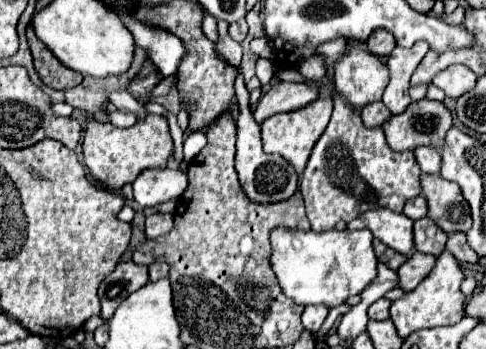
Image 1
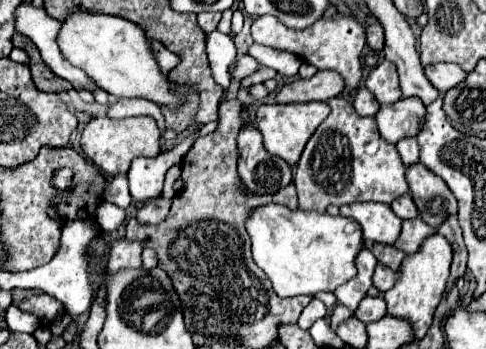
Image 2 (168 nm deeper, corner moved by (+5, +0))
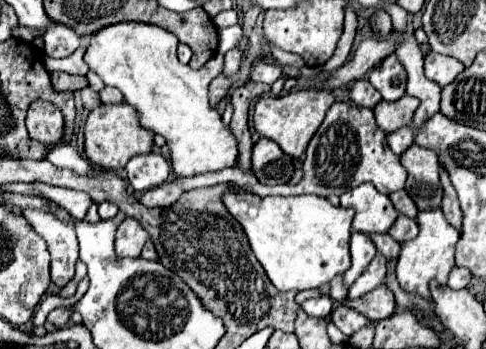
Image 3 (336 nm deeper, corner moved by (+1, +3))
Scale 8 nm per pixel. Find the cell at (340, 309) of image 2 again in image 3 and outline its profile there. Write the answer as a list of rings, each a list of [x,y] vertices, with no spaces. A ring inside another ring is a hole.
[[[377,253],[373,261],[367,265],[367,269],[357,277],[357,281],[348,288],[349,299],[357,299],[375,287],[379,287],[385,281],[385,257]]]

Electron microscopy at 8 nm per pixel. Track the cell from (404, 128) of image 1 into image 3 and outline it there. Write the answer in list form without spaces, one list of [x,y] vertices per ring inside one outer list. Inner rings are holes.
[[[403,95],[401,99],[389,103],[389,101],[381,101],[375,105],[373,113],[375,113],[375,121],[377,125],[385,131],[391,133],[393,129],[401,129],[405,125],[411,123],[413,111],[419,107],[419,101],[415,97]]]

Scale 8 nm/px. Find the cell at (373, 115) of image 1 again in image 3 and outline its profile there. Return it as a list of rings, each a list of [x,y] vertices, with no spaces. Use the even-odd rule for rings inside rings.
[[[359,79],[359,81],[351,83],[351,87],[349,87],[349,99],[355,105],[359,105],[359,107],[373,109],[381,101],[381,95],[379,95],[379,91],[367,79]]]

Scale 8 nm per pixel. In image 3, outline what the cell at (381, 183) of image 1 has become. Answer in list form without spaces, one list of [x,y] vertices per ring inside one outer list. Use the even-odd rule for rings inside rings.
[[[337,101],[325,115],[321,127],[309,141],[303,161],[303,181],[295,187],[277,185],[273,187],[273,195],[301,195],[315,193],[321,197],[341,195],[345,189],[353,189],[361,183],[373,183],[377,191],[389,195],[405,187],[407,171],[401,167],[399,157],[389,151],[385,143],[385,131],[381,131],[375,123],[373,111],[365,107],[357,107],[353,103]]]

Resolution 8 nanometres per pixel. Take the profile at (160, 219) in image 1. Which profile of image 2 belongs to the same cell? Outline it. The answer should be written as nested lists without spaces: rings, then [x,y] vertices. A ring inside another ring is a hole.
[[[163,198],[149,200],[149,202],[145,202],[143,208],[137,212],[137,222],[139,222],[139,224],[145,224],[145,226],[161,224],[161,222],[167,218],[169,208],[171,208],[171,202],[169,202],[169,200],[163,200]]]

